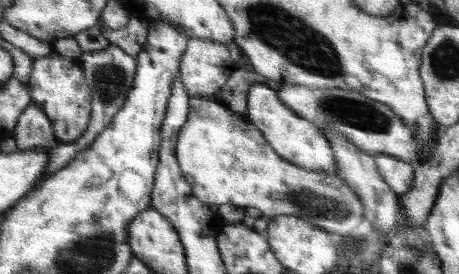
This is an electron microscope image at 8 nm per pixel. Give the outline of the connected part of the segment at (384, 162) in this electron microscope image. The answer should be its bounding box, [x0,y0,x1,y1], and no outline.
[374,153,415,195]

